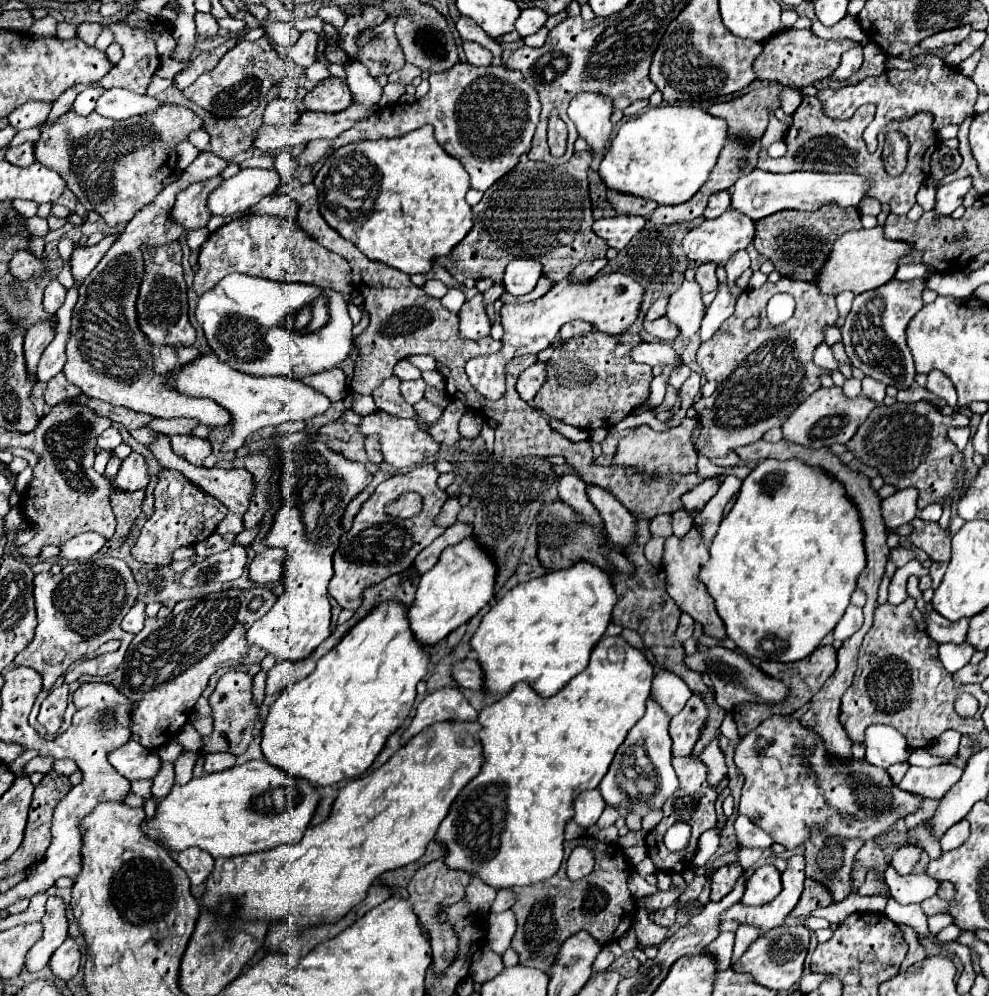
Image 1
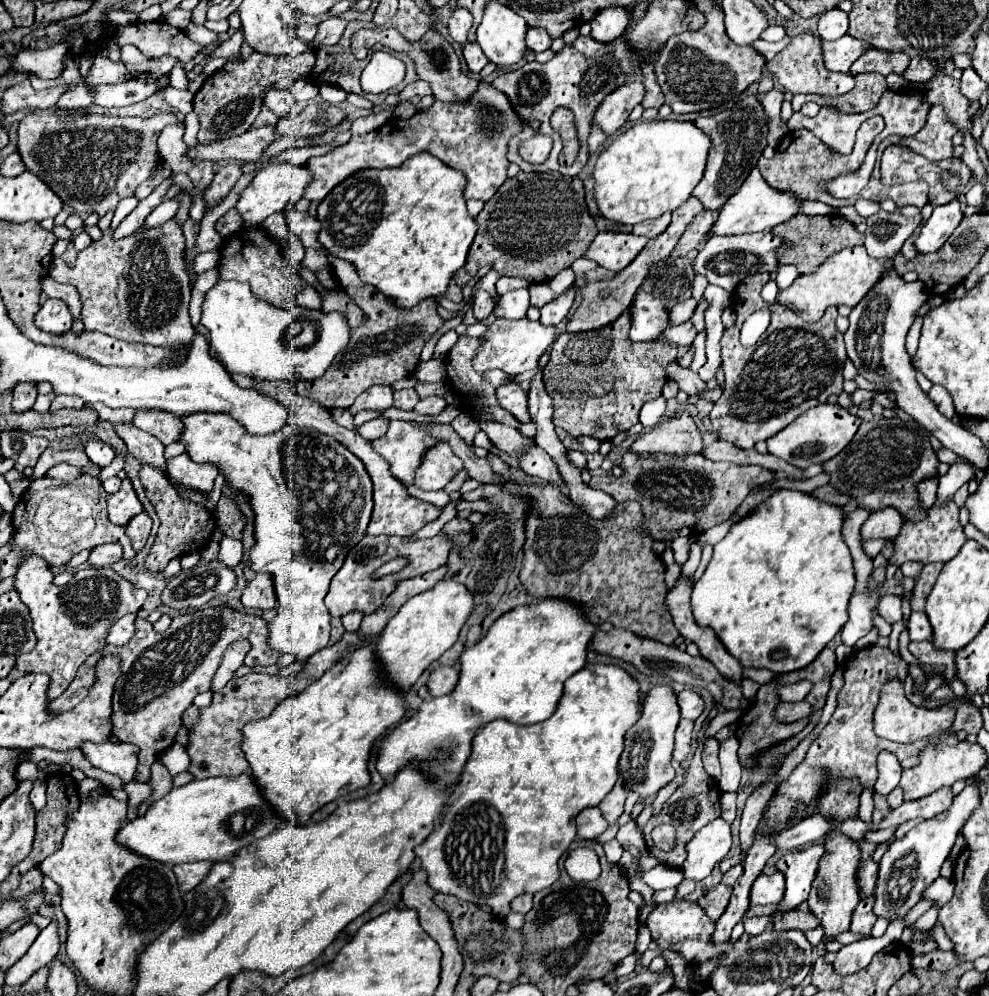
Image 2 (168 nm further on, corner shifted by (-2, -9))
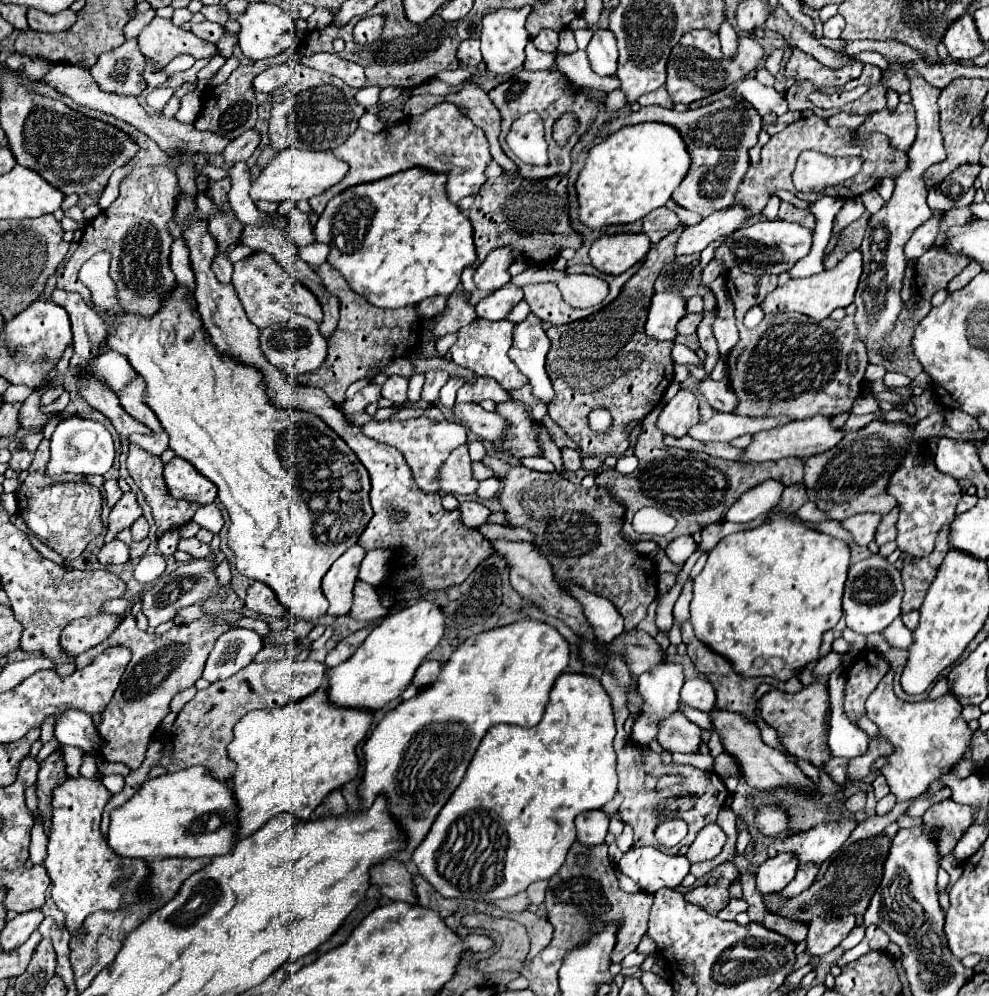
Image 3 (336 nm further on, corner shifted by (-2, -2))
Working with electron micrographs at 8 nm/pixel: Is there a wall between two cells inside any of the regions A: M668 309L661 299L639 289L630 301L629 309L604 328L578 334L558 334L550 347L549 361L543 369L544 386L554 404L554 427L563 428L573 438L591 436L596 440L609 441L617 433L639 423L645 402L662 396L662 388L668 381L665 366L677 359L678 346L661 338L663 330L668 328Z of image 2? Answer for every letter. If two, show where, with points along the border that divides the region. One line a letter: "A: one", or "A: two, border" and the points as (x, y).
A: two, border (628, 309), (628, 337), (630, 339), (633, 341), (647, 341), (660, 338)

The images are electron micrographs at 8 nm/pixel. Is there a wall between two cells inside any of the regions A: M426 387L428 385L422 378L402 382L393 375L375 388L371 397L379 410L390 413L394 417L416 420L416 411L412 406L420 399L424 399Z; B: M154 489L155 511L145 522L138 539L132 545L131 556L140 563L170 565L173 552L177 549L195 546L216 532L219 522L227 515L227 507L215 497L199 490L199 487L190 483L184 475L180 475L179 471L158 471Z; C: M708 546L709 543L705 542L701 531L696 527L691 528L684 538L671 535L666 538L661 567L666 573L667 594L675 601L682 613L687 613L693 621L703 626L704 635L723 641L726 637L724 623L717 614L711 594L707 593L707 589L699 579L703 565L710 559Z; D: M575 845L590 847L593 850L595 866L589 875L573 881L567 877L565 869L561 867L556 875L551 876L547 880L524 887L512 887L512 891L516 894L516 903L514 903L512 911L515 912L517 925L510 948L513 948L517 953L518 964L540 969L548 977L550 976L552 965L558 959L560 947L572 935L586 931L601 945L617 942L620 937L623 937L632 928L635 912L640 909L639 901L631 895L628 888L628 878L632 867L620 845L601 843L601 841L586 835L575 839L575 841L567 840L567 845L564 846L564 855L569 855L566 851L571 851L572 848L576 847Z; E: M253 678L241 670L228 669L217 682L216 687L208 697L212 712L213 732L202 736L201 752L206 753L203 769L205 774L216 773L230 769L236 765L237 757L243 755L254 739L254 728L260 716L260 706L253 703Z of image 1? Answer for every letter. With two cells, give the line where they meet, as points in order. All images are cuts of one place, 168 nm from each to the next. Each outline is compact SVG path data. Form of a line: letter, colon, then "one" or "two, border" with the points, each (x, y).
A: two, border (402, 382), (399, 385), (399, 392), (401, 397), (411, 406)
B: one
C: one
D: one
E: two, border (208, 754), (210, 752), (226, 751), (230, 752), (235, 758)

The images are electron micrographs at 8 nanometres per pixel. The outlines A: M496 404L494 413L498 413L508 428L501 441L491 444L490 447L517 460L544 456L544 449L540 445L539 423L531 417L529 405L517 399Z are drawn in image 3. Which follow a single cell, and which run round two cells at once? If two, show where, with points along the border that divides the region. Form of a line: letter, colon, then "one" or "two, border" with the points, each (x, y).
A: one

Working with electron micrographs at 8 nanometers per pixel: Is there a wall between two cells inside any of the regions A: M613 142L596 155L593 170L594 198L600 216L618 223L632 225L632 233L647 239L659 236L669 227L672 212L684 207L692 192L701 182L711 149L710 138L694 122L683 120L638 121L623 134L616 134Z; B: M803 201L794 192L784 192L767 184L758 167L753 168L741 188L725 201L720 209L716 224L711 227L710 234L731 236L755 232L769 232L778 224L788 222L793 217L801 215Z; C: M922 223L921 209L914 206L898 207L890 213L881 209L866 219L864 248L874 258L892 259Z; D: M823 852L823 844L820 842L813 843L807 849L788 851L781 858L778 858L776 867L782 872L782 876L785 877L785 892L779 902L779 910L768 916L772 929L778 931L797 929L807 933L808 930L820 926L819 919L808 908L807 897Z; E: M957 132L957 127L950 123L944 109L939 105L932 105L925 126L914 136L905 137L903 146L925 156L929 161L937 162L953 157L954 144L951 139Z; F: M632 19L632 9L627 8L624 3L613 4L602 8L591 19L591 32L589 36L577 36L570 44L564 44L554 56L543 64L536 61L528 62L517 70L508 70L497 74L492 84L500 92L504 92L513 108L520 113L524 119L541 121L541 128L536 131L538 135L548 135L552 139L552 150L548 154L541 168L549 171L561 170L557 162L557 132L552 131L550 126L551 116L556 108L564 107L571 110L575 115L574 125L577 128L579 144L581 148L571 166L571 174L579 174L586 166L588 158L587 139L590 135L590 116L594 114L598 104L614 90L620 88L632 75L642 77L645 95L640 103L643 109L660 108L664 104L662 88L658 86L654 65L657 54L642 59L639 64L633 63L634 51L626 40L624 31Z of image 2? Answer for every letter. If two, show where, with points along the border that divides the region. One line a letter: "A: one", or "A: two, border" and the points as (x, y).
A: two, border (671, 213), (665, 211), (654, 218), (642, 219), (632, 225)
B: one
C: one
D: two, border (806, 901), (804, 900), (790, 911), (780, 913), (771, 924)
E: one
F: two, border (624, 34), (620, 34), (608, 41), (601, 41), (589, 35)

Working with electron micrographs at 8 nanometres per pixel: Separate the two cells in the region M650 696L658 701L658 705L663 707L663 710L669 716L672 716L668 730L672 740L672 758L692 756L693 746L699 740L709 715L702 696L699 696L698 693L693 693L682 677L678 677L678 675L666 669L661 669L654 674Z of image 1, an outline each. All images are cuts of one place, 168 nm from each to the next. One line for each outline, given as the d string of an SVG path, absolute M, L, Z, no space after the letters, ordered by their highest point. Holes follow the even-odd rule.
M661 669L654 674L650 696L658 701L658 705L663 707L669 716L679 714L693 694L682 677L672 671Z
M694 693L684 709L672 716L668 730L672 740L672 758L692 756L691 751L700 738L708 715L704 699Z

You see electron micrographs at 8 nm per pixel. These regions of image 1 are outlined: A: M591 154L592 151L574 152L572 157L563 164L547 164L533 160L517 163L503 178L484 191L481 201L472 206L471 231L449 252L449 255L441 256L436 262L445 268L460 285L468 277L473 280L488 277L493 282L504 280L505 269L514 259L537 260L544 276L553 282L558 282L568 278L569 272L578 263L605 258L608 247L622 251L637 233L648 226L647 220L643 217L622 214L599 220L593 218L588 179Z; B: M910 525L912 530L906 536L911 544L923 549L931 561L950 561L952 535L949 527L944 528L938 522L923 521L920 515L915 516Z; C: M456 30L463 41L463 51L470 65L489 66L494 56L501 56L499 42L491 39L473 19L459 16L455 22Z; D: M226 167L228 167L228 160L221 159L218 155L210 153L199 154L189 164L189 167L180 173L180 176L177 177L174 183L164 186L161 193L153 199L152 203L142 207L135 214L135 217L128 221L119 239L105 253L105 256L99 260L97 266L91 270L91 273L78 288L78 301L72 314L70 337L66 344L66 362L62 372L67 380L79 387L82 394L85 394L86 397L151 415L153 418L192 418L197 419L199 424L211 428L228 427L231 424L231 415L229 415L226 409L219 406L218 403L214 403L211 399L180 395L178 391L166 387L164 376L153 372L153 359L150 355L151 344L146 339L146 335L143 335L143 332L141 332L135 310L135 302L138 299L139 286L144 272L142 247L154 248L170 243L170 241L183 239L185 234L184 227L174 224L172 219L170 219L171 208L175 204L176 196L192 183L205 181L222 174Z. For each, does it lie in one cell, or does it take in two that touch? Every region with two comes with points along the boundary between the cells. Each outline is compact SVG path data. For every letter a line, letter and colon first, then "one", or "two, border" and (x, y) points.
A: two, border (595, 219), (592, 222), (592, 230), (608, 246)
B: one
C: two, border (463, 42), (465, 40), (476, 41), (494, 55)
D: one

